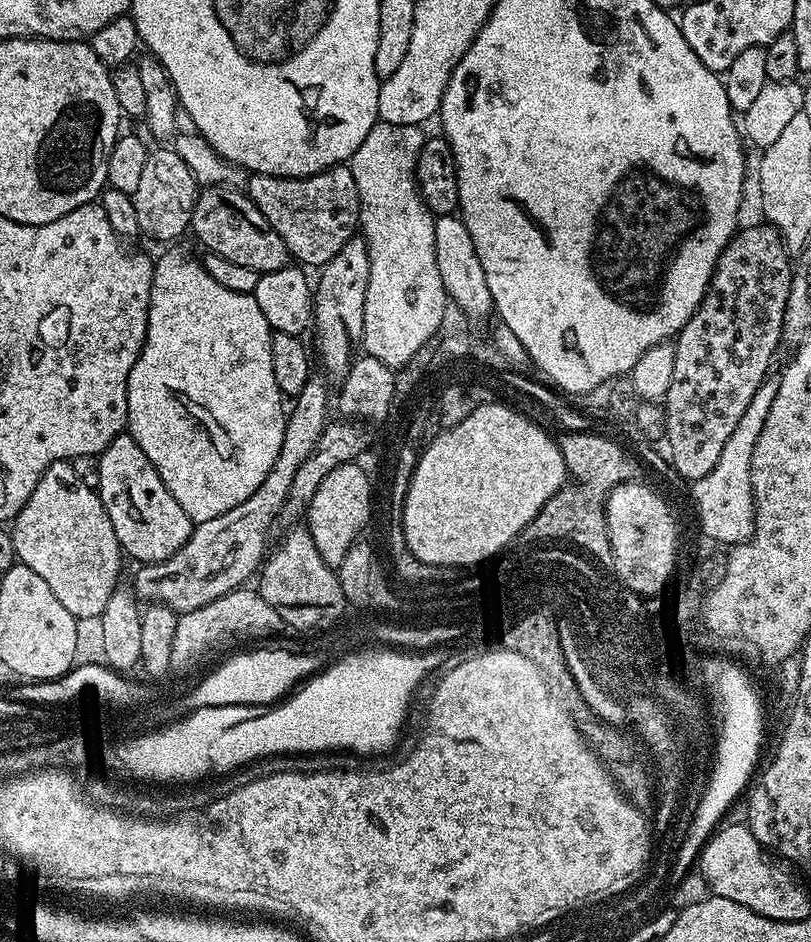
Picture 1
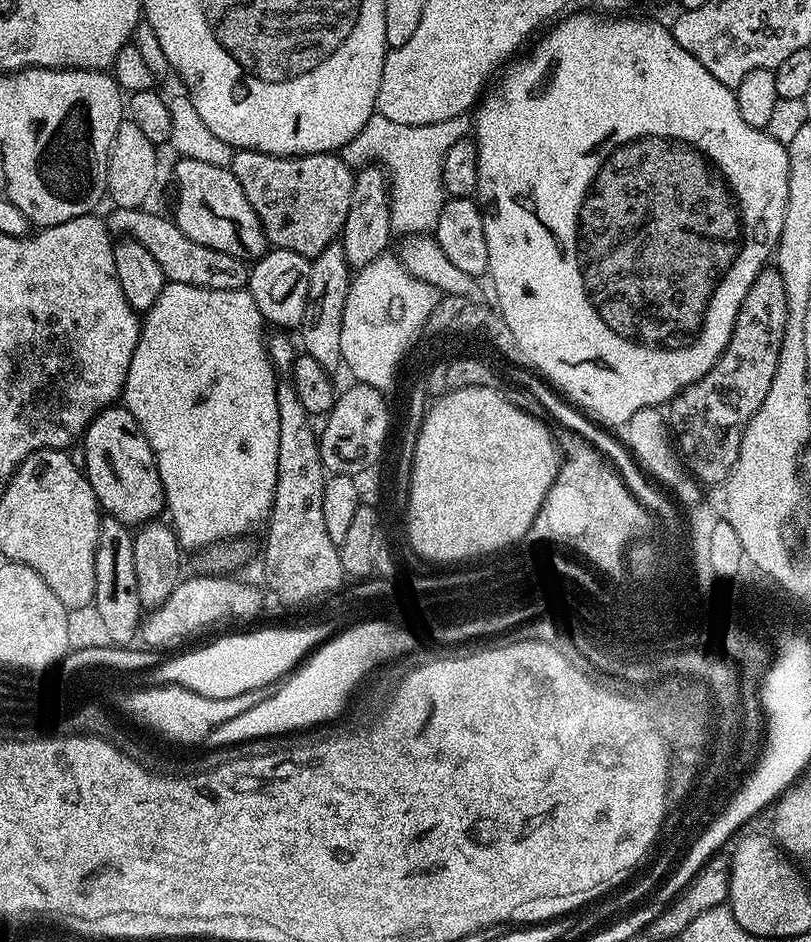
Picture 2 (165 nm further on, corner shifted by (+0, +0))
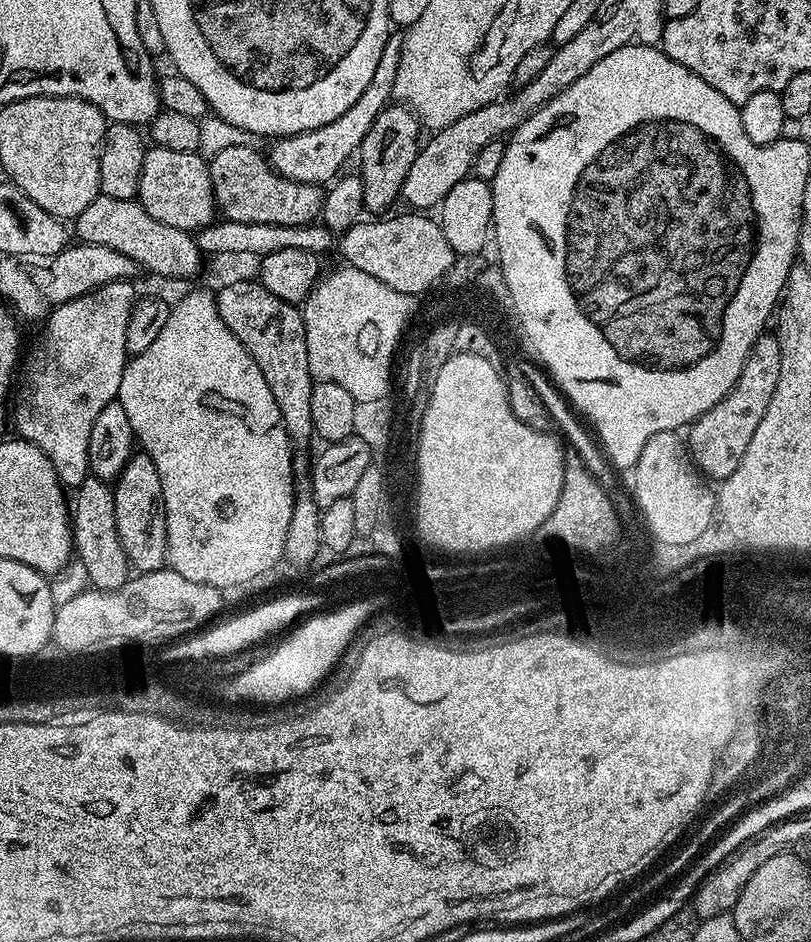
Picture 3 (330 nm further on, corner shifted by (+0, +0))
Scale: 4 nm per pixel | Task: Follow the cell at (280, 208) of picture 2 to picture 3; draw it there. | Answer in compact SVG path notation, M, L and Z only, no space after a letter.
M246 145L230 146L217 156L211 157L208 169L214 190L216 205L221 217L234 222L266 222L278 226L302 226L313 223L324 207L324 192L319 184L303 184L281 176L267 159L255 152L255 147Z

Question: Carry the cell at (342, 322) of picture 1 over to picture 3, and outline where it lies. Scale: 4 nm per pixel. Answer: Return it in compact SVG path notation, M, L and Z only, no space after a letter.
M389 103L374 118L366 138L360 143L358 174L362 178L364 190L364 207L369 213L384 214L395 200L401 199L400 191L404 185L406 174L410 174L410 166L414 166L414 158L422 147L422 125L411 108L399 103Z

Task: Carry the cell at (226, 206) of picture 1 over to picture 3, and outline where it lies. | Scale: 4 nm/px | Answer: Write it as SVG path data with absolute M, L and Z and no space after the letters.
M149 147L144 153L138 193L140 205L146 214L166 222L166 226L181 228L183 232L195 233L213 223L218 216L218 207L208 165L209 161L200 152Z

